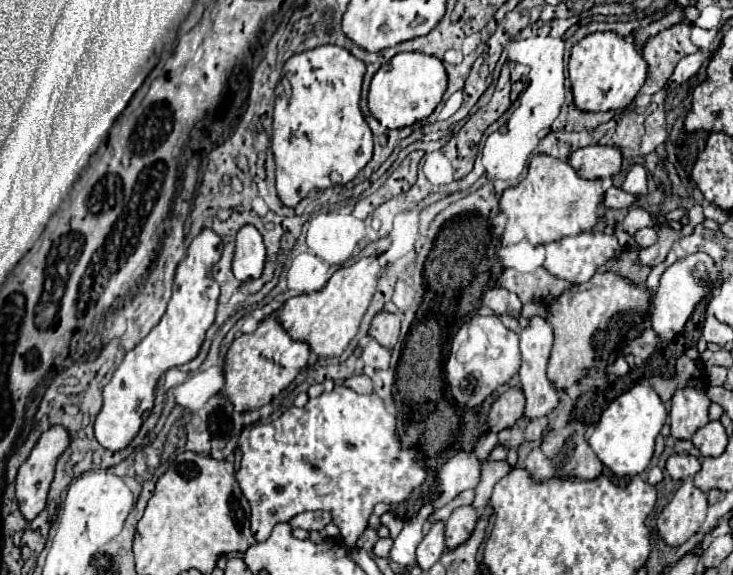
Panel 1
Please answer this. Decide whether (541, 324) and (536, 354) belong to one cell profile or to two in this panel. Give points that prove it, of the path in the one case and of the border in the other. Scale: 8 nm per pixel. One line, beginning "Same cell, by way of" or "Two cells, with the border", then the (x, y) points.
Same cell, by way of (539, 339)

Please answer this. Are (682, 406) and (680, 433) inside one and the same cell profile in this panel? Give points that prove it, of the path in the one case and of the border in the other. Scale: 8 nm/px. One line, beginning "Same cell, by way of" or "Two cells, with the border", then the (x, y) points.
Same cell, by way of (675, 426)

